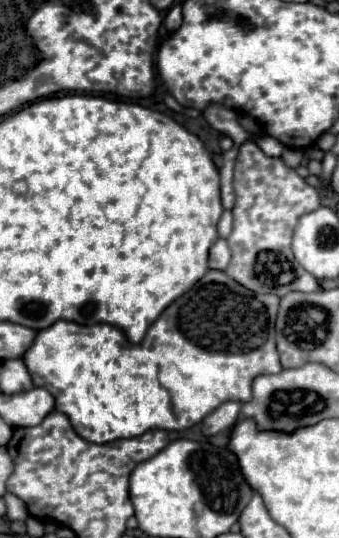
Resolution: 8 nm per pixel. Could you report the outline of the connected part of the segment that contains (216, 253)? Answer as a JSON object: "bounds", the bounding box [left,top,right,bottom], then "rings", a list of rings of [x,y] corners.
{"bounds":[209,239,231,271],"rings":[[[217,239],[217,243],[209,249],[209,269],[223,271],[231,261],[231,251],[225,239]]]}

